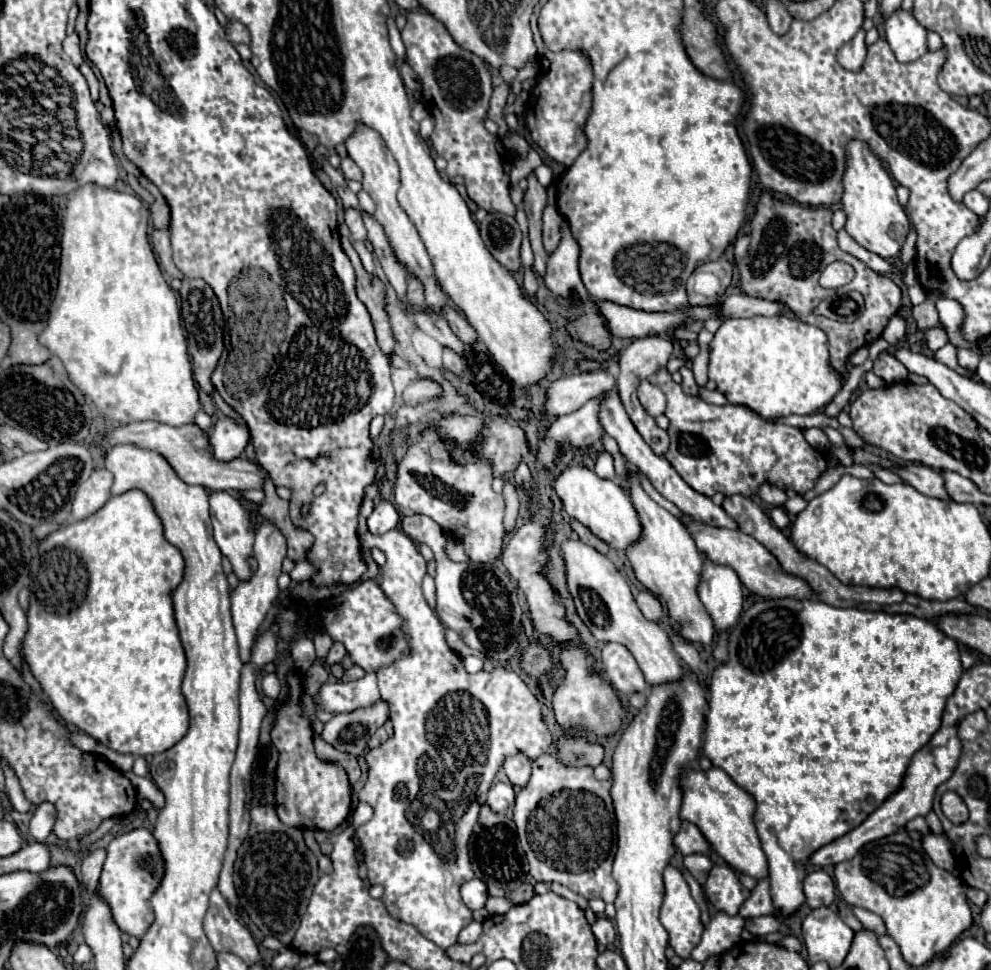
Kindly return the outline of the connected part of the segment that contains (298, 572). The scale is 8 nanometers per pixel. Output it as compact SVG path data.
M298 562L298 564L294 566L294 570L290 572L290 578L292 578L294 582L310 582L310 578L312 578L314 572L316 572L316 570L314 570L314 566L312 566L310 562Z

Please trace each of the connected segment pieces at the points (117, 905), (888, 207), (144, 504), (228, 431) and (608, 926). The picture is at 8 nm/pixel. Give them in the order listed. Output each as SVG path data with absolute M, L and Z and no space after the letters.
M136 828L118 834L108 844L106 850L108 858L100 876L98 894L110 906L112 920L120 928L120 932L142 938L154 922L154 910L150 906L150 898L158 888L158 882L162 882L164 874L164 862L162 862L162 852L158 850L158 842L146 828Z
M852 140L848 144L848 162L844 172L844 196L842 208L848 216L846 232L866 250L882 256L884 260L898 256L908 232L910 222L896 198L896 188L888 172L882 168L882 162L870 152L870 148L860 142Z
M128 490L120 496L112 496L98 512L92 516L66 524L52 534L48 534L38 544L38 554L32 562L32 588L30 588L30 624L24 638L24 656L26 662L42 686L44 694L50 698L56 712L68 722L74 724L78 730L86 732L88 736L96 738L104 746L120 752L120 754L158 754L168 748L172 748L186 732L188 732L188 706L182 696L180 684L186 672L186 656L184 648L178 636L176 620L174 620L174 606L172 606L172 592L178 588L178 584L184 578L184 558L176 546L172 546L164 538L164 526L160 516L156 514L150 498L142 490Z
M220 416L210 434L212 450L218 460L238 458L248 444L248 430L234 418Z
M598 918L594 924L592 924L592 932L596 936L596 940L604 946L610 946L614 940L616 940L616 932L614 932L614 926L608 918Z

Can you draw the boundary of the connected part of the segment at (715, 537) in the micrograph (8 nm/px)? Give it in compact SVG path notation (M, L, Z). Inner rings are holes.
M684 514L684 520L686 524L686 530L692 534L692 538L696 540L696 546L698 550L702 550L710 562L714 564L722 564L722 566L730 566L740 582L754 594L762 596L762 598L812 598L812 590L810 586L806 586L806 582L802 582L802 578L794 578L790 574L786 574L776 558L754 538L750 538L748 534L742 534L740 530L728 530L728 528L718 528L718 526L710 526L706 522L700 522L700 520L694 520L690 518L688 514Z

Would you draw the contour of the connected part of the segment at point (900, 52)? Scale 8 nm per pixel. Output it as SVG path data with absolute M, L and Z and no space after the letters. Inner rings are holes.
M894 10L888 18L884 18L886 40L900 62L918 60L928 52L926 44L926 28L914 18L908 10Z

